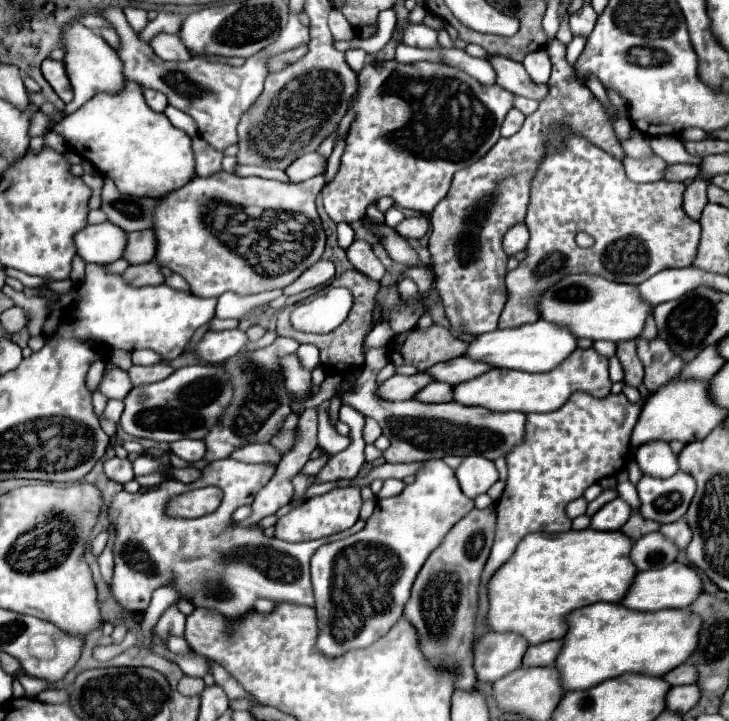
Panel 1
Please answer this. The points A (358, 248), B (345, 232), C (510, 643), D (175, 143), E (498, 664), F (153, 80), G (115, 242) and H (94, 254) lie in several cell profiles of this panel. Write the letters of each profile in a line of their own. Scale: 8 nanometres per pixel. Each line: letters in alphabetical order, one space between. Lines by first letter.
A
B
C E
D
F
G H

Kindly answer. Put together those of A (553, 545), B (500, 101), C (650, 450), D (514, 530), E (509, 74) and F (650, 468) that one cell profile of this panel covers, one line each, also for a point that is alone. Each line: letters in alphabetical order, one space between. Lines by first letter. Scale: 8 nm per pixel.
A
B
C F
D
E

